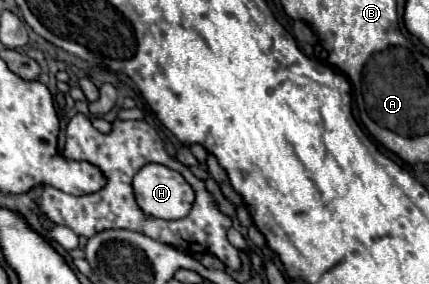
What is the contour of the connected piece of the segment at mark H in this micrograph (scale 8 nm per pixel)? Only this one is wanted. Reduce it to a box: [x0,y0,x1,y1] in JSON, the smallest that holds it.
[134,163,194,219]

